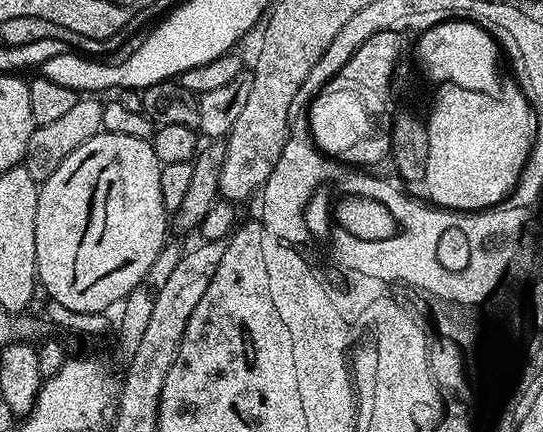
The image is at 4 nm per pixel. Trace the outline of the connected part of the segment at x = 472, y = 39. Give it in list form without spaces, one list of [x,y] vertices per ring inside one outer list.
[[[454,18],[451,20],[447,20],[442,24],[433,25],[431,29],[425,29],[424,32],[418,33],[417,40],[419,40],[419,45],[415,48],[415,56],[419,61],[417,62],[418,67],[422,68],[431,68],[433,66],[433,62],[441,62],[441,60],[451,60],[451,83],[455,83],[459,87],[464,87],[465,90],[473,90],[473,91],[483,91],[493,93],[499,87],[499,81],[501,79],[501,72],[499,72],[499,48],[500,45],[497,43],[495,45],[495,40],[491,37],[492,33],[488,31],[488,29],[484,28],[482,23],[476,22],[475,24],[471,18]]]

